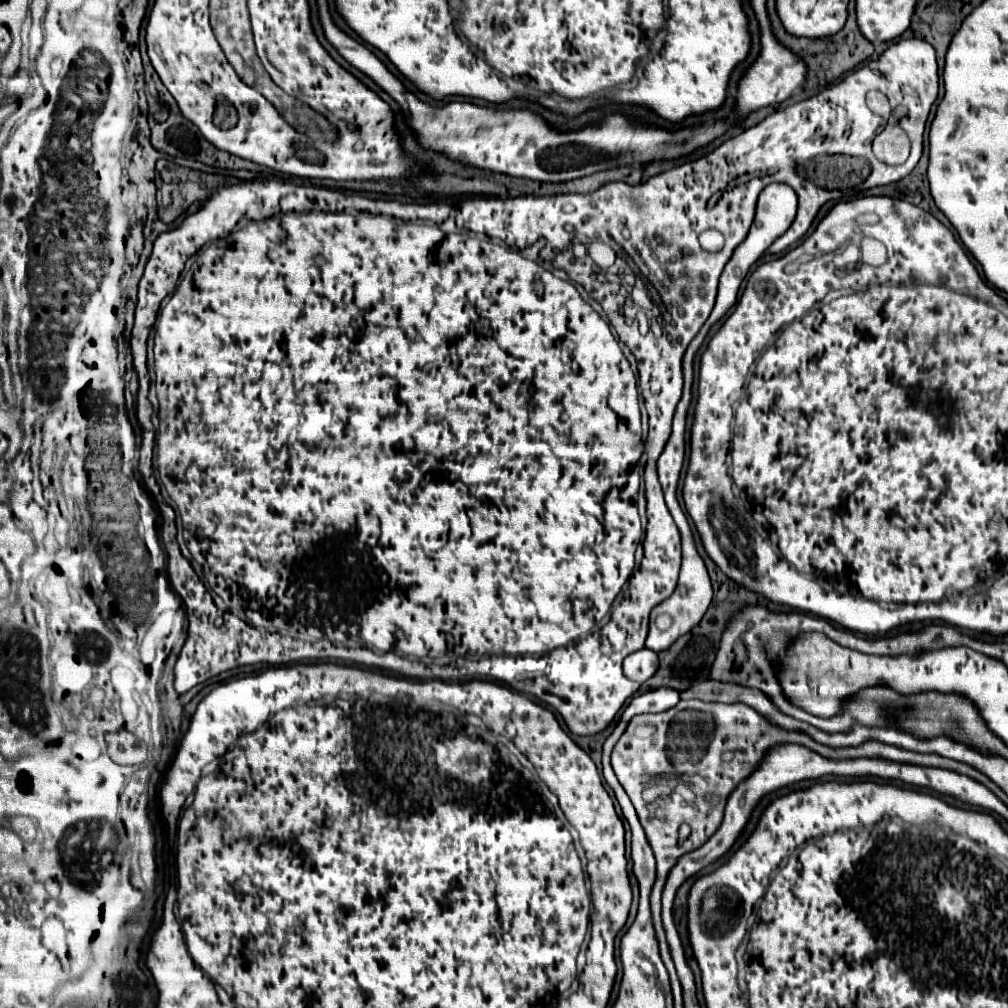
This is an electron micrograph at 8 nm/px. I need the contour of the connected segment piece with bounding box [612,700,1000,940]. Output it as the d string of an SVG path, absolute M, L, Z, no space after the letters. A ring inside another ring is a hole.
M692 700L692 702L680 702L672 710L666 710L660 714L634 716L630 720L630 726L626 728L626 734L622 734L622 738L616 742L612 750L612 768L622 788L626 790L626 794L630 796L634 804L640 824L656 856L656 882L654 882L654 890L650 896L650 904L652 904L654 928L658 928L660 940L662 940L662 930L664 930L662 918L660 918L662 888L666 884L668 872L674 868L678 858L682 858L682 854L688 854L690 850L696 850L698 846L702 846L714 834L714 830L718 830L718 826L722 824L722 810L726 806L726 798L730 796L730 790L734 790L734 786L738 786L742 778L748 778L758 768L758 764L762 762L762 758L766 756L770 748L780 746L780 744L798 744L828 760L882 758L882 760L898 762L898 764L910 764L910 766L948 768L968 778L974 778L976 782L986 786L992 794L1000 792L998 786L990 782L990 778L986 778L984 774L980 774L978 770L962 762L946 760L940 756L930 758L930 754L914 754L914 752L900 750L896 746L884 746L876 742L866 742L860 748L832 750L828 746L816 744L804 734L784 732L784 730L770 726L760 714L756 714L752 708L742 706L742 704L714 706L714 704ZM678 784L686 786L688 790L694 790L694 802L688 802L684 794L682 796L676 794ZM706 794L718 794L720 804L710 806L706 802ZM680 824L688 824L692 828L690 836L682 842L678 834Z

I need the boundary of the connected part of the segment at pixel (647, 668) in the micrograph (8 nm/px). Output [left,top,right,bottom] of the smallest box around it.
[624,648,658,684]

